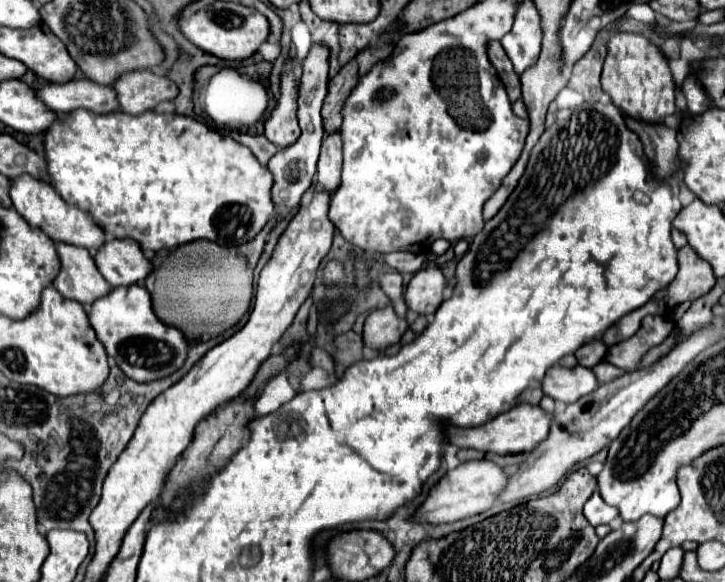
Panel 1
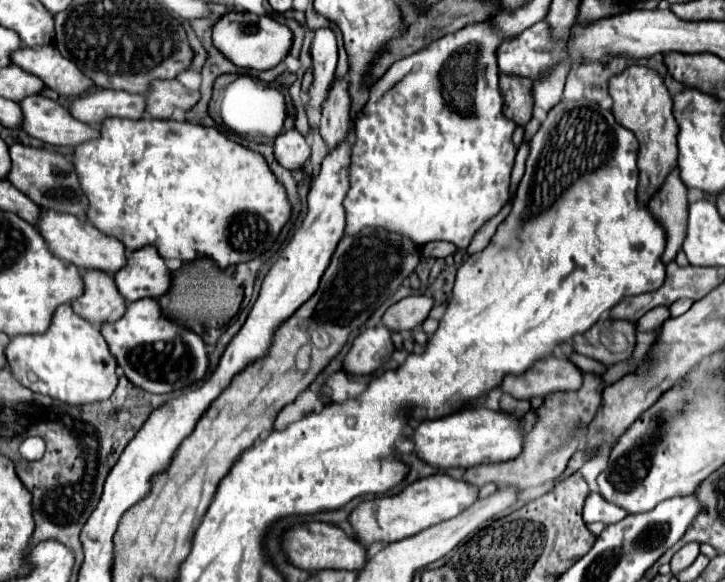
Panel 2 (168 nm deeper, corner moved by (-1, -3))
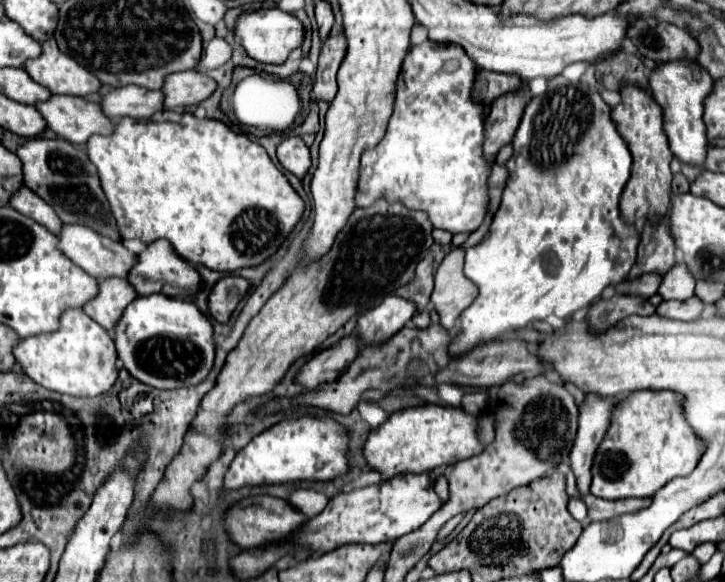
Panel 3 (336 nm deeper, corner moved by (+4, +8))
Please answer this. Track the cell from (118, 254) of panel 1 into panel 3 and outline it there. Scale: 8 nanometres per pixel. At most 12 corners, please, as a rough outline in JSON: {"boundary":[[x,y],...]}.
{"boundary":[[168,241],[146,245],[128,283],[138,295],[192,295],[200,275]]}

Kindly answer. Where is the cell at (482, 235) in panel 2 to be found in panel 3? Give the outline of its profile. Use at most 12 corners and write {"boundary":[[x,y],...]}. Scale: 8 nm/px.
{"boundary":[[452,249],[436,269],[432,293],[440,325],[456,317],[476,299],[462,273],[464,251]]}

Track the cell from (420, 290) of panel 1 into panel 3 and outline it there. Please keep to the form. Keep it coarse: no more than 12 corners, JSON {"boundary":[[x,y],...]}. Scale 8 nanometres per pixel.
{"boundary":[[388,295],[358,319],[364,343],[386,341],[416,313],[416,303]]}

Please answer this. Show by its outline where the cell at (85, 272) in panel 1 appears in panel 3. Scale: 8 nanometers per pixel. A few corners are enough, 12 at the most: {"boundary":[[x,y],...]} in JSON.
{"boundary":[[100,277],[82,311],[112,331],[136,291],[120,277]]}

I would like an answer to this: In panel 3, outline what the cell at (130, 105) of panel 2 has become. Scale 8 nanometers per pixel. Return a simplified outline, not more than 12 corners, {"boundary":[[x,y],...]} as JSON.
{"boundary":[[136,85],[112,89],[100,101],[108,119],[150,117],[162,93]]}

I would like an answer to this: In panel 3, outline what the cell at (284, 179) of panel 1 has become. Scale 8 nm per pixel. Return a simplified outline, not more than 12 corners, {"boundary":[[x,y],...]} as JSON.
{"boundary":[[326,1],[316,3],[318,35],[324,43],[332,31],[334,15]]}

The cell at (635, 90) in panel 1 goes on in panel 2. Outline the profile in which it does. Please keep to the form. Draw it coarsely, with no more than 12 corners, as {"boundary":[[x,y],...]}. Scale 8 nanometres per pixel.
{"boundary":[[629,66],[609,80],[615,120],[639,140],[639,204],[677,166],[663,78]]}

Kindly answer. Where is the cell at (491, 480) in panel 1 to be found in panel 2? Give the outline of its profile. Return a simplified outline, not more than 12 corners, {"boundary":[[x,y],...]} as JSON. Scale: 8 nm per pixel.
{"boundary":[[447,474],[415,480],[349,514],[365,548],[455,518],[477,486]]}

